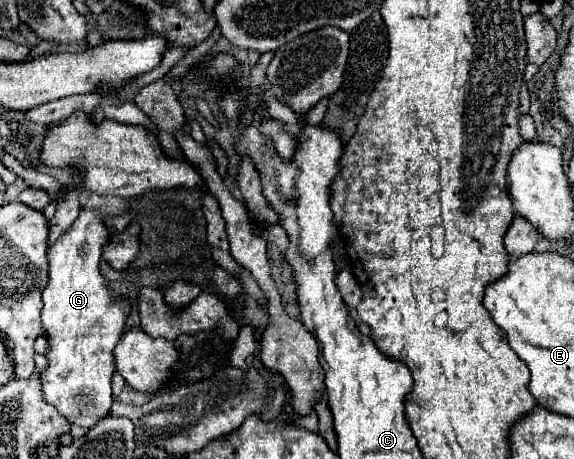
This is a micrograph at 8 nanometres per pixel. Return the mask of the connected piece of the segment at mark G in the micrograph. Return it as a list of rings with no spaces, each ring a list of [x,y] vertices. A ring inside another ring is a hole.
[[[80,211],[78,219],[74,221],[74,225],[48,249],[48,287],[42,291],[42,301],[44,301],[44,307],[42,307],[42,327],[46,331],[46,339],[48,339],[48,351],[46,351],[46,359],[48,359],[48,367],[44,369],[44,373],[40,375],[40,381],[42,381],[42,397],[44,401],[48,401],[50,405],[54,405],[58,409],[58,413],[62,413],[62,417],[66,417],[70,423],[74,425],[80,425],[80,427],[94,427],[102,417],[108,415],[112,403],[114,403],[114,397],[112,397],[112,387],[110,387],[110,381],[112,381],[112,373],[114,373],[114,357],[112,357],[112,349],[114,345],[118,343],[122,331],[124,331],[124,319],[128,315],[128,301],[122,301],[122,299],[116,299],[110,289],[108,289],[108,281],[102,277],[98,265],[100,265],[100,257],[102,257],[102,245],[106,243],[108,239],[108,231],[104,227],[104,221],[96,215],[96,211]]]

